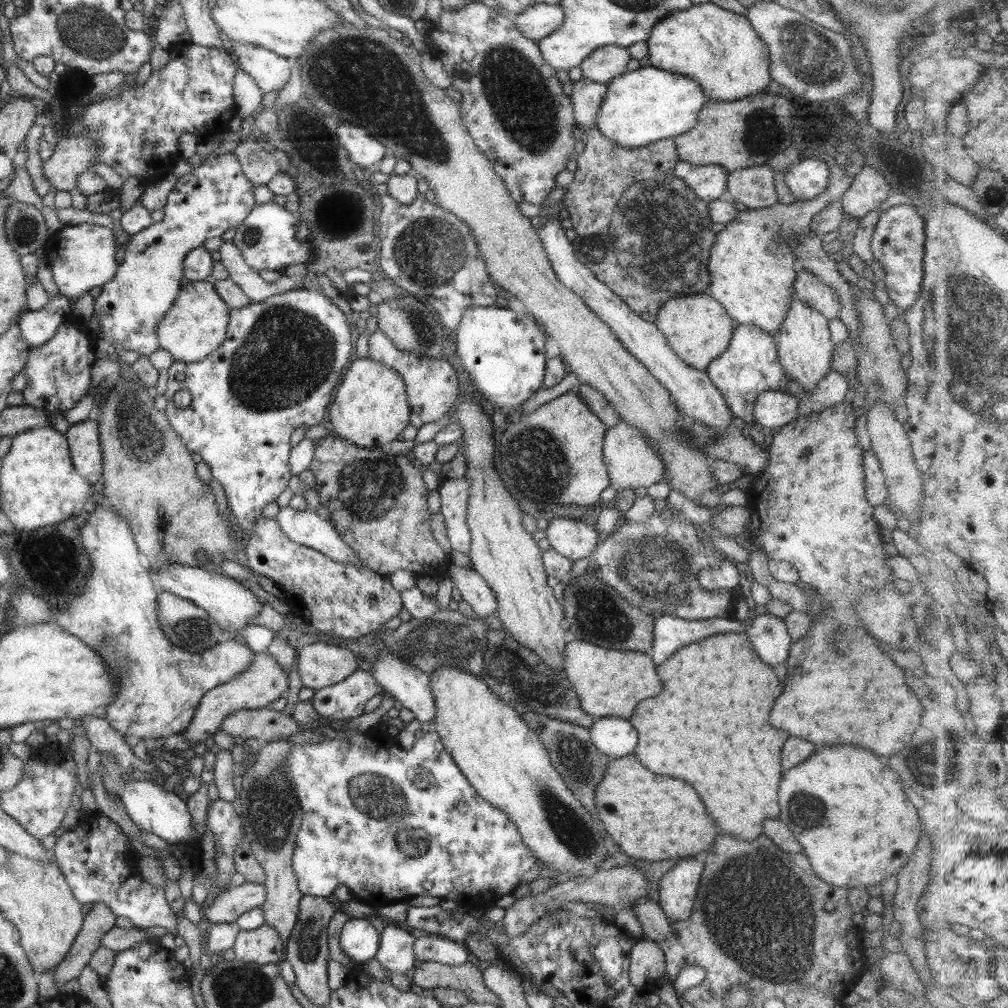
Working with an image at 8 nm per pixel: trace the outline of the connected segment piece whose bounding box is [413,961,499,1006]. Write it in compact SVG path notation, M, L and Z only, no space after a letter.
M432 961L418 962L413 984L429 990L434 987L453 988L466 993L471 1002L499 1006L498 998L484 982L483 972L475 966L453 968Z

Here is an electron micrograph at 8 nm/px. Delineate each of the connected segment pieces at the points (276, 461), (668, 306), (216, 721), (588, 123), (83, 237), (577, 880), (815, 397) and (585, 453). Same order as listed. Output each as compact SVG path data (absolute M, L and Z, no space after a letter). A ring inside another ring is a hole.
M305 287L304 289L290 290L282 292L266 298L263 302L251 303L247 308L241 307L231 310L229 326L227 327L226 340L216 348L216 351L206 356L206 358L193 362L185 363L182 361L174 361L169 370L168 389L165 391L167 406L165 415L168 418L170 426L176 430L181 436L184 444L192 453L200 454L202 461L210 467L213 478L222 484L226 497L228 512L235 524L236 530L243 541L249 538L254 532L254 524L258 518L262 518L262 510L269 502L276 502L280 493L289 488L289 482L293 474L290 472L290 435L296 428L300 426L316 426L324 422L324 416L328 412L328 403L332 400L332 392L334 388L342 382L344 373L347 371L350 362L350 354L352 354L352 334L345 316L331 300L319 290L319 288ZM186 389L191 394L191 404L184 408L176 408L173 404L173 396L176 391Z
M702 293L668 300L661 306L655 325L664 333L670 348L688 366L705 371L728 348L736 323L711 294Z
M268 652L255 653L252 663L248 669L236 675L227 683L216 686L206 692L196 708L192 723L180 735L188 739L192 745L201 744L206 739L213 737L221 729L222 722L232 712L239 712L242 709L254 710L268 706L270 702L278 700L288 691L288 671L284 670L276 659Z
M582 77L573 82L572 93L569 96L574 107L575 122L585 131L594 129L594 122L604 100L608 85L598 84L593 80Z
M96 223L66 225L54 233L46 243L46 254L53 280L68 299L77 300L84 292L96 293L116 275L117 244L113 229Z
M635 866L613 867L611 870L599 869L594 874L588 876L561 879L557 884L553 884L545 892L537 894L527 894L523 898L515 901L510 907L505 908L505 916L502 919L507 936L511 939L523 935L532 923L536 923L540 917L546 913L553 913L556 909L568 906L568 903L589 903L591 905L602 906L607 911L612 912L616 920L614 922L627 936L635 940L645 939L644 928L640 924L634 906L642 900L649 900L648 879L646 875L635 868Z
M830 370L814 393L798 397L798 414L808 416L812 412L823 411L826 407L844 402L844 396L851 386L847 378Z
M572 390L512 422L500 438L500 464L526 498L563 507L577 504L588 508L601 501L602 492L610 486L603 457L606 430L608 427L594 415L578 392Z

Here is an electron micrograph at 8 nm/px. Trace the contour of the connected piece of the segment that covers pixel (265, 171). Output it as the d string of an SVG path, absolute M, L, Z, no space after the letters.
M253 138L243 139L232 153L238 158L246 178L254 186L268 184L280 173L274 155L260 147Z

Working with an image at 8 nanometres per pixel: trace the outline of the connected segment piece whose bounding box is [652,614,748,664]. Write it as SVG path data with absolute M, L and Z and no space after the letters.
M674 614L662 616L654 622L654 664L662 664L664 660L668 660L668 656L672 656L672 652L688 646L690 642L724 632L745 632L747 627L747 622L726 617L684 620Z

